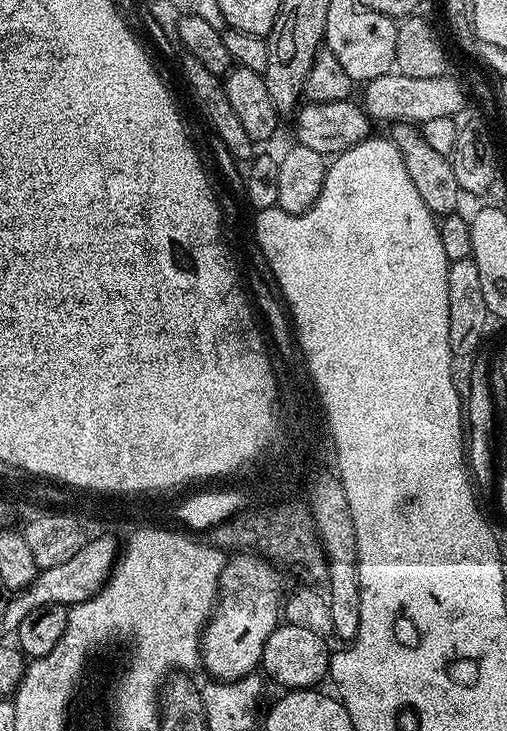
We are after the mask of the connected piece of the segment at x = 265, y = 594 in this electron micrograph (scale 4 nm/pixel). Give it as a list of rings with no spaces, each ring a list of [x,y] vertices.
[[[236,554],[225,563],[214,615],[204,627],[202,637],[202,668],[213,681],[242,679],[261,667],[266,638],[281,623],[286,595],[284,580],[275,571],[279,572],[255,554]]]

